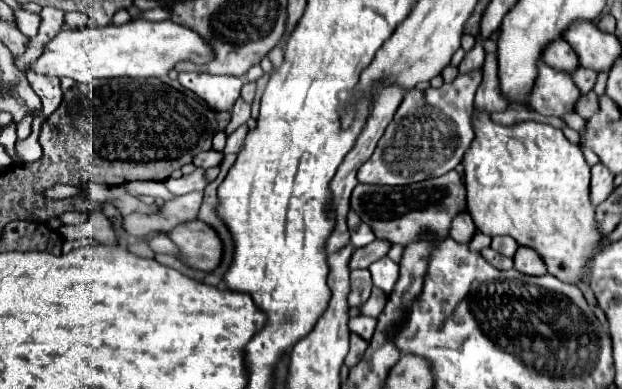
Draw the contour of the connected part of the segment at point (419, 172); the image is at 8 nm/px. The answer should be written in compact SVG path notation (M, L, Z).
M473 70L471 74L459 74L453 82L443 84L441 88L427 88L425 92L419 92L417 88L409 90L373 156L359 168L359 182L405 186L427 178L437 178L453 170L463 160L471 140L475 138L471 114L481 78L483 70Z

